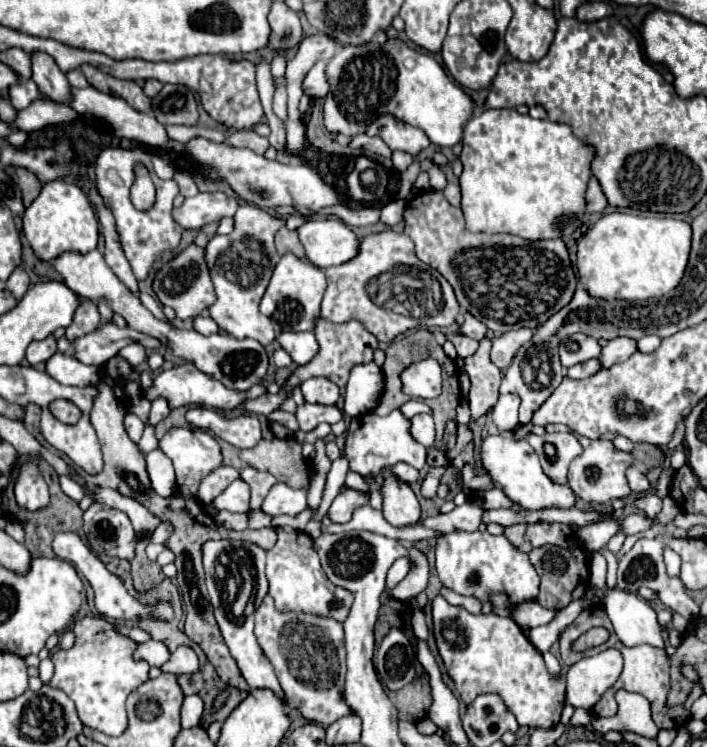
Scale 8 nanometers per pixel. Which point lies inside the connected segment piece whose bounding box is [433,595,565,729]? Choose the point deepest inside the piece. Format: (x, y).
(485, 653)

